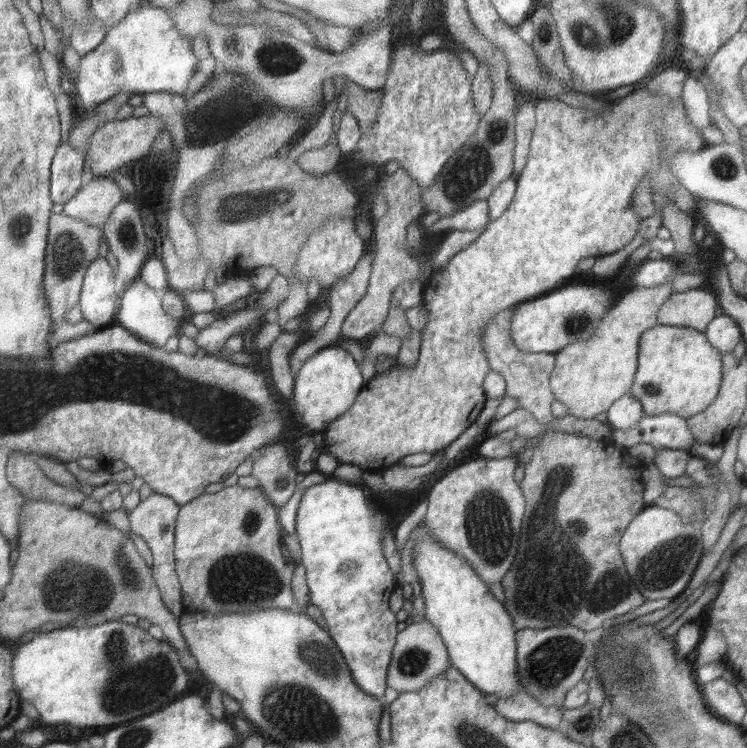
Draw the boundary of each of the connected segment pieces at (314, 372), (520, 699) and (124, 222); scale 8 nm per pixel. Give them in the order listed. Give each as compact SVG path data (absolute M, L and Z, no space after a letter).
M330 345L310 358L297 376L294 394L296 406L292 406L295 414L302 418L303 424L315 431L325 431L353 406L365 384L360 365L352 355L340 345Z
M525 690L514 696L508 696L508 698L500 698L495 709L507 720L530 721L552 729L557 729L563 718L563 707L550 706L547 708Z
M130 198L120 203L104 230L110 253L114 253L121 263L117 278L124 282L136 280L153 256L148 248L150 238L138 204L130 202Z

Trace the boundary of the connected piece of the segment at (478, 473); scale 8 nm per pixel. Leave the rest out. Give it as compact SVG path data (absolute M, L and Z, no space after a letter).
M517 454L504 458L476 458L447 473L428 493L429 506L424 520L426 528L442 546L472 564L478 576L488 585L500 582L506 576L520 546L522 520L526 509L526 497L514 479L514 470L520 465L520 457Z

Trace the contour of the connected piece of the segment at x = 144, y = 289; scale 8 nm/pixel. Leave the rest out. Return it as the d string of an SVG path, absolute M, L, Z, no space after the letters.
M136 280L130 290L124 294L124 302L122 302L122 312L120 312L120 324L124 324L134 334L137 334L147 342L158 347L164 347L172 336L180 336L182 325L185 323L185 318L178 318L170 315L164 308L164 300L162 295L157 292L156 288L149 286L144 280Z

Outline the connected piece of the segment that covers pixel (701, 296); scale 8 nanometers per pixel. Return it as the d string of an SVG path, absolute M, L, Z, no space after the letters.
M699 288L672 293L658 311L659 324L704 331L716 316L716 296Z

